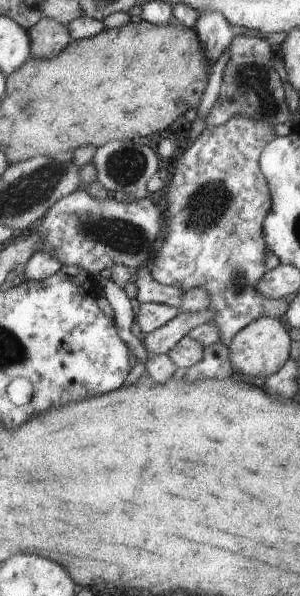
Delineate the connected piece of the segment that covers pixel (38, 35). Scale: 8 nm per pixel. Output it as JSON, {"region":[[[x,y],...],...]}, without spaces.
{"region":[[[44,18],[33,28],[28,29],[32,40],[33,58],[51,59],[71,43],[71,30],[53,18]]]}

